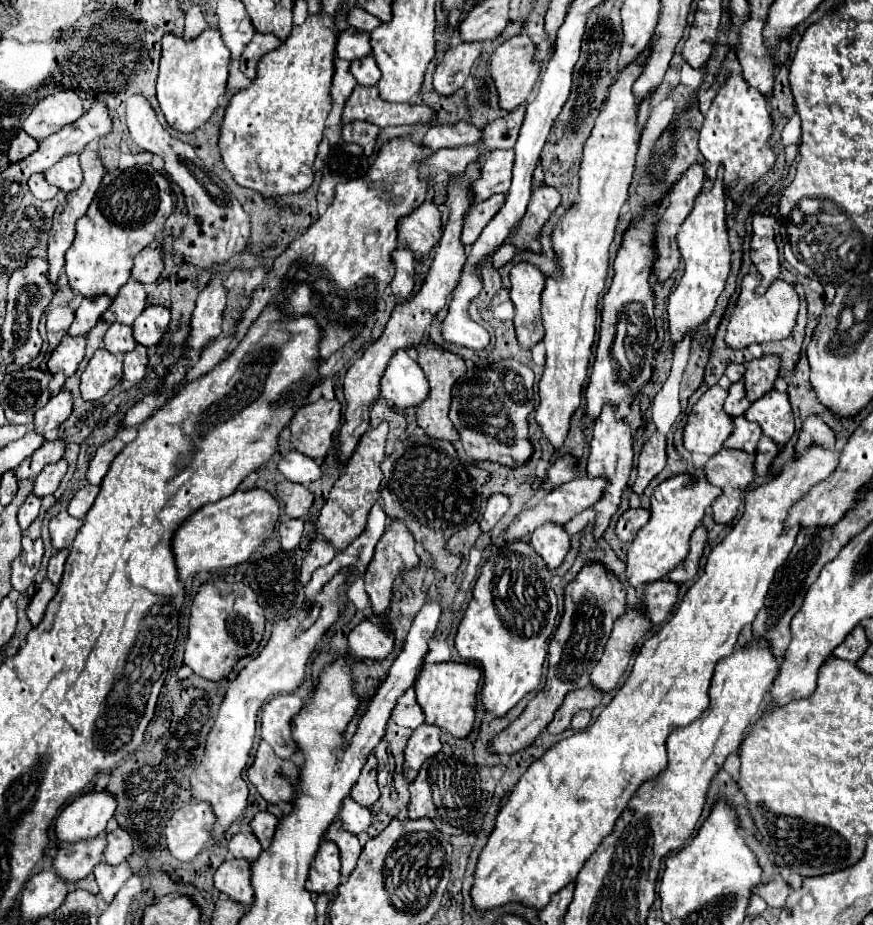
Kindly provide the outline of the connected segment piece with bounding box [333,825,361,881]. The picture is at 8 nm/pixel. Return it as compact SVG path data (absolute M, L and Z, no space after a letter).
M341 825L333 827L333 843L341 851L341 879L345 881L351 875L351 871L355 869L355 863L361 853L361 845L357 839L353 839L351 833L343 831Z

